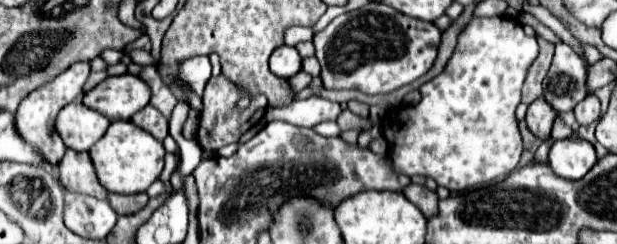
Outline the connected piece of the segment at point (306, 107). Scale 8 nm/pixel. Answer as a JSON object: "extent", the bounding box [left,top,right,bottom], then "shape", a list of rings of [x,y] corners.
{"extent":[266,97,340,127],"shape":[[[308,97],[308,99],[296,99],[288,107],[274,109],[270,107],[266,113],[266,121],[286,121],[298,127],[314,127],[322,121],[336,121],[340,109],[336,109],[336,103],[322,99],[322,97]]]}

